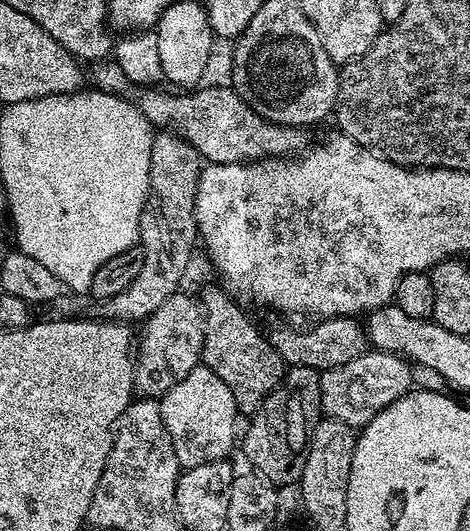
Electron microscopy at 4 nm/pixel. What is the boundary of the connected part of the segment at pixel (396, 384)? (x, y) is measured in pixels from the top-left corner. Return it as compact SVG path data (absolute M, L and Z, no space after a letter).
M367 351L352 363L325 370L322 378L322 413L327 418L342 421L351 427L365 426L384 407L396 403L405 393L411 392L411 366L396 353Z

